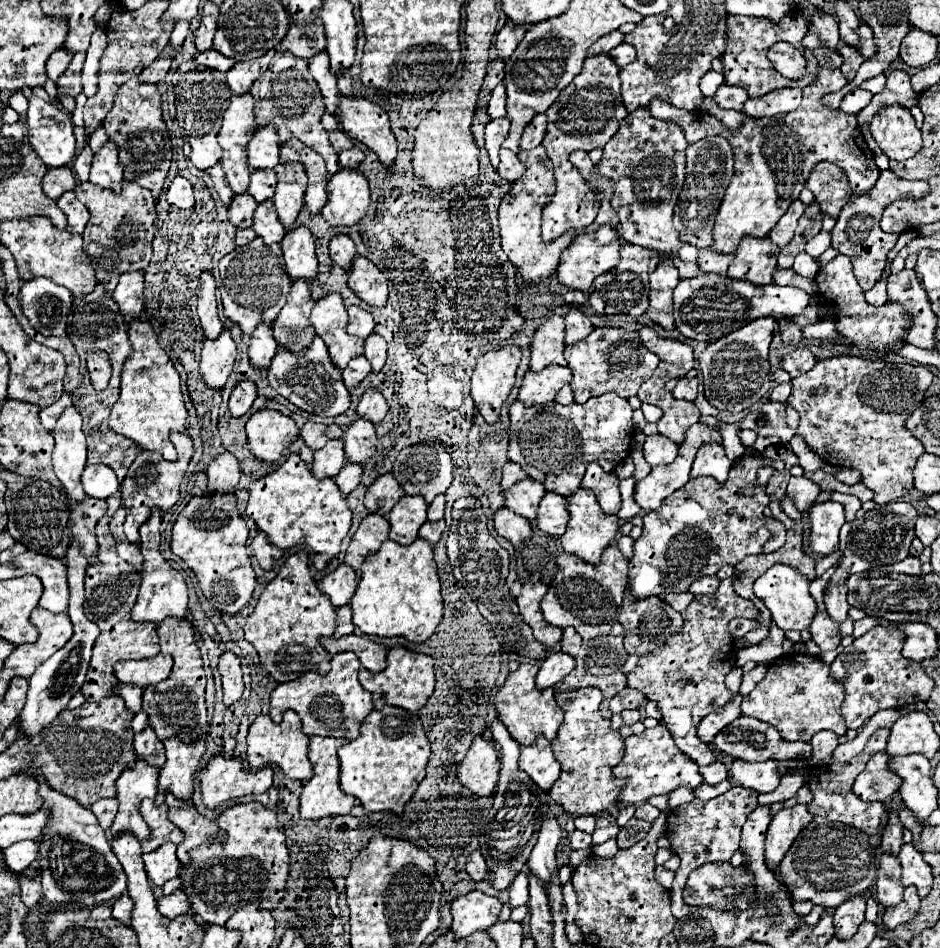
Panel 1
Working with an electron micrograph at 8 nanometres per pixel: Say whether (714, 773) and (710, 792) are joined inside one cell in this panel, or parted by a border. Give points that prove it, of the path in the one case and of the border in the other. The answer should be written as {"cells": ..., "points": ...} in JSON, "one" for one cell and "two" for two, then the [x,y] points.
{"cells":"two","points":[[704,783],[714,786],[715,784],[718,784],[719,782],[726,780],[729,776]]}

